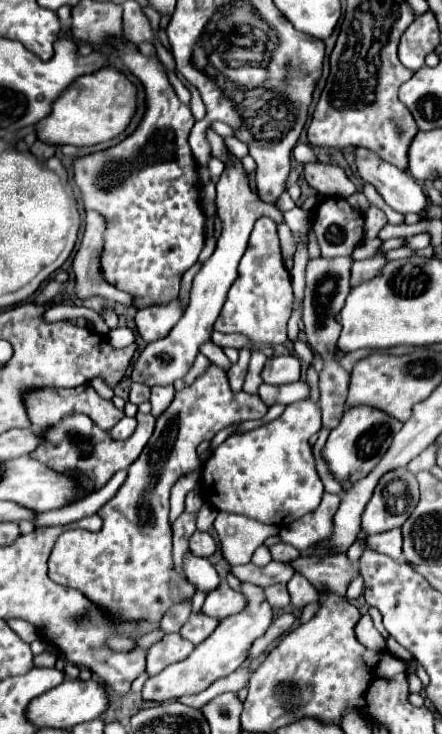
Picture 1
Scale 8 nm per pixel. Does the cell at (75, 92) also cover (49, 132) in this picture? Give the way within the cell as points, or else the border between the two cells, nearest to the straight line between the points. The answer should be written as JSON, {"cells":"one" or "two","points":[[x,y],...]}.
{"cells":"one","points":[[67,123]]}

